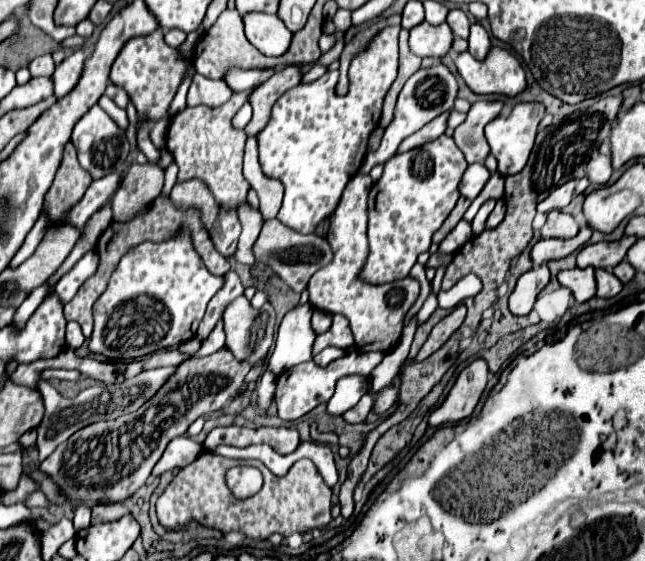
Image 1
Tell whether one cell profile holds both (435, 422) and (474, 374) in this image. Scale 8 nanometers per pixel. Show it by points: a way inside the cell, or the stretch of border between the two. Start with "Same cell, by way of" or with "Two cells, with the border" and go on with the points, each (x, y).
Same cell, by way of (468, 387)

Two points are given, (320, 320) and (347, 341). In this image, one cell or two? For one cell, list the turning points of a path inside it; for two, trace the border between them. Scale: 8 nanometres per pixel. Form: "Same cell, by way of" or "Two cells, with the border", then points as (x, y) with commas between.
Two cells, with the border (317, 335), (324, 334), (326, 330), (330, 329), (330, 326), (332, 326), (333, 315)

